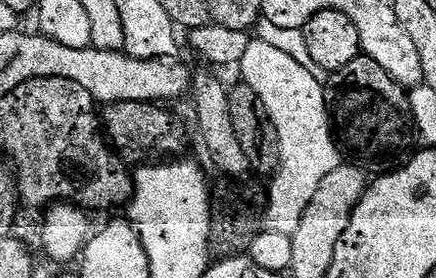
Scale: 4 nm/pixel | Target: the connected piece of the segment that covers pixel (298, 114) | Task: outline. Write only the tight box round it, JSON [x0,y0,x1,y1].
[237,40,341,232]

